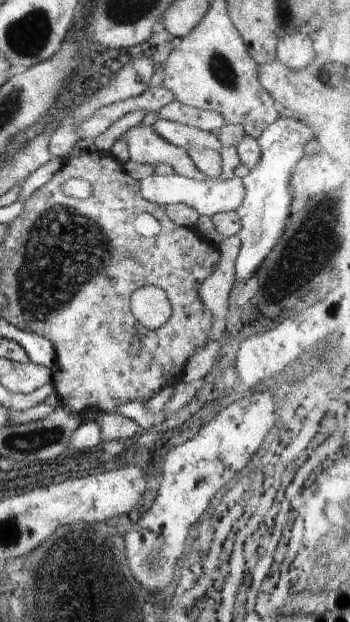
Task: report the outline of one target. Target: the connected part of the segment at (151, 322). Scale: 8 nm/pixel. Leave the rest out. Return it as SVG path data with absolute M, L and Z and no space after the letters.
M142 286L131 294L131 312L140 325L151 330L160 329L171 318L170 300L161 288Z

